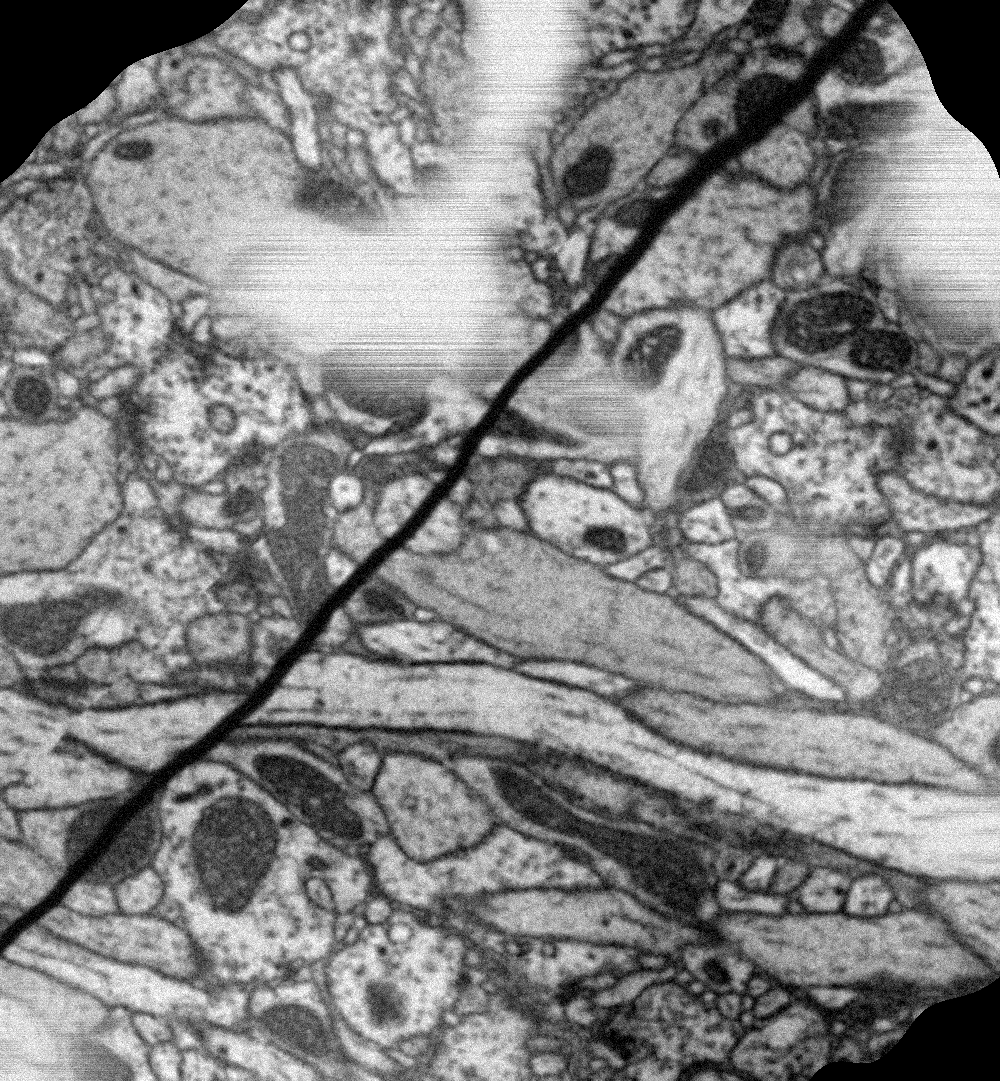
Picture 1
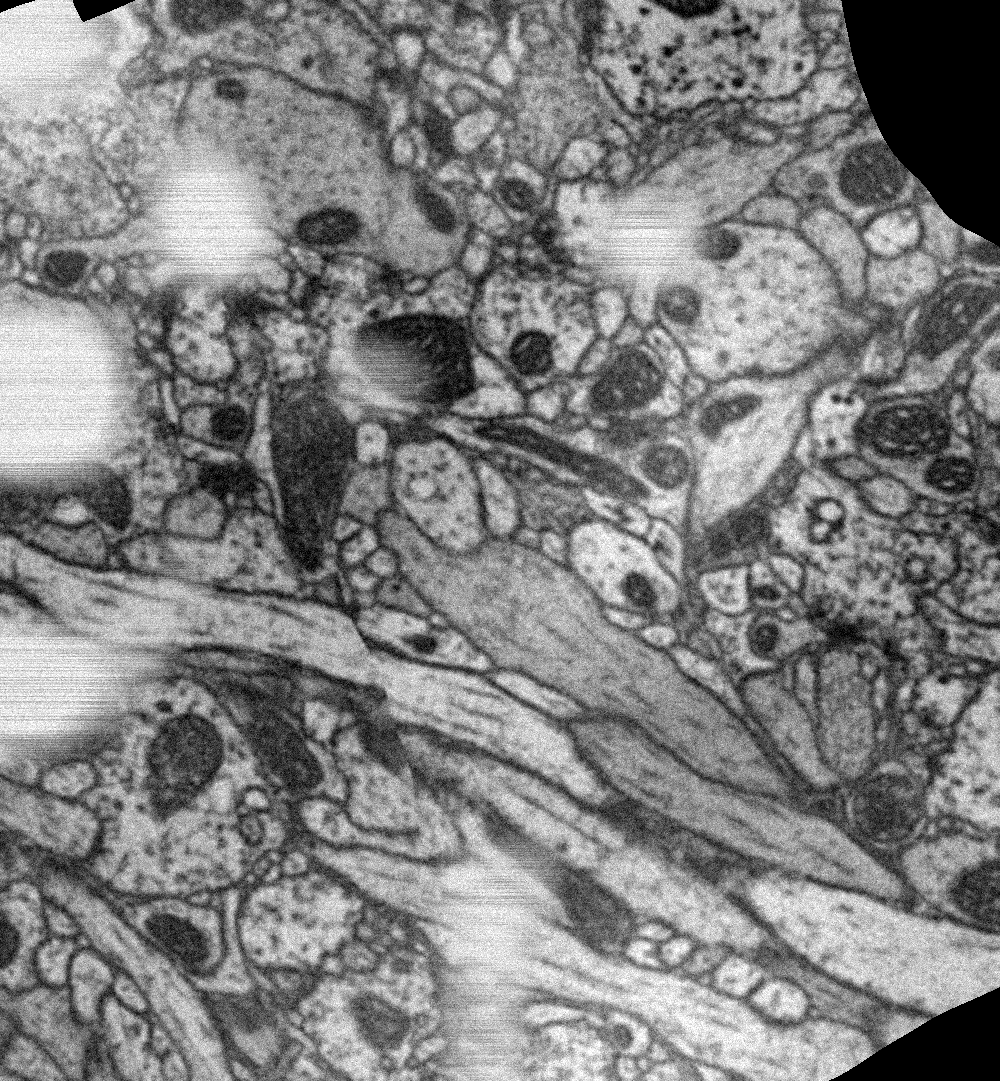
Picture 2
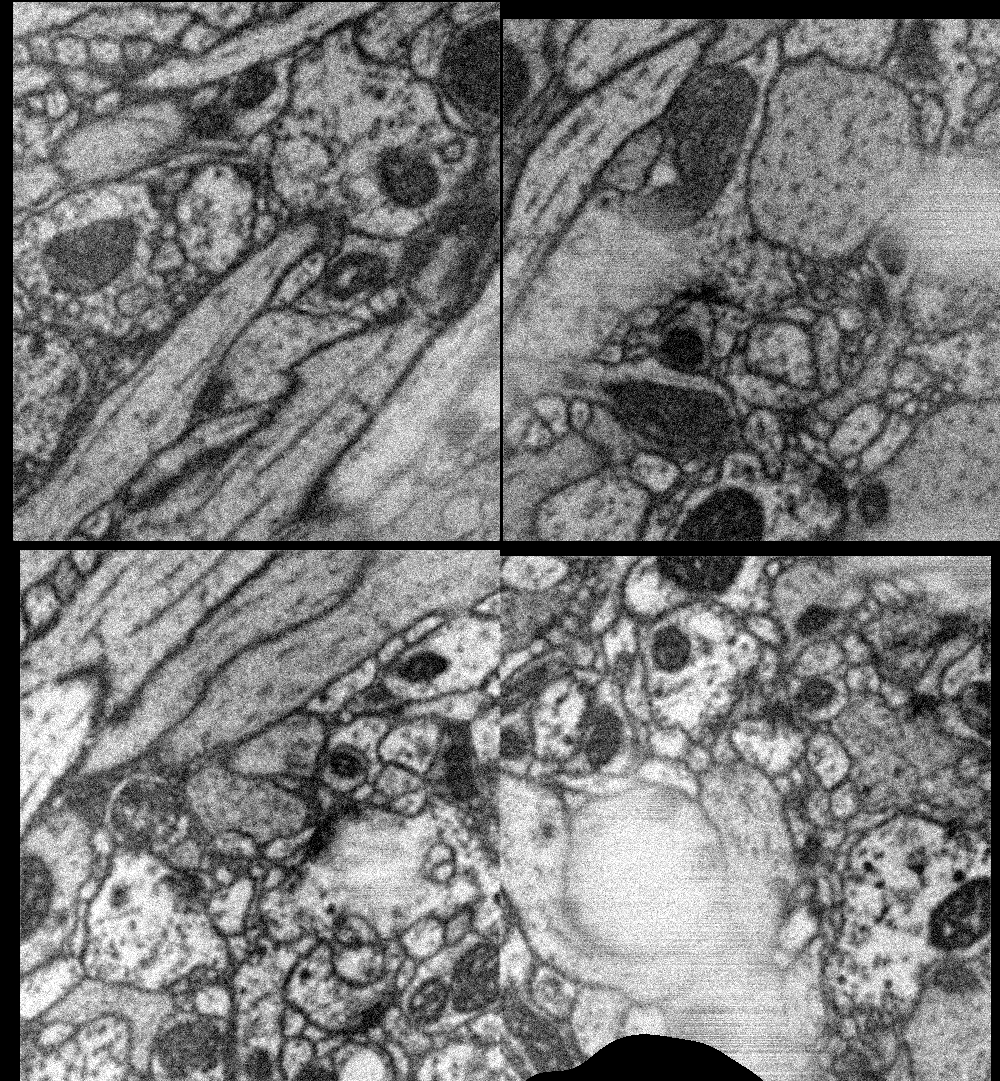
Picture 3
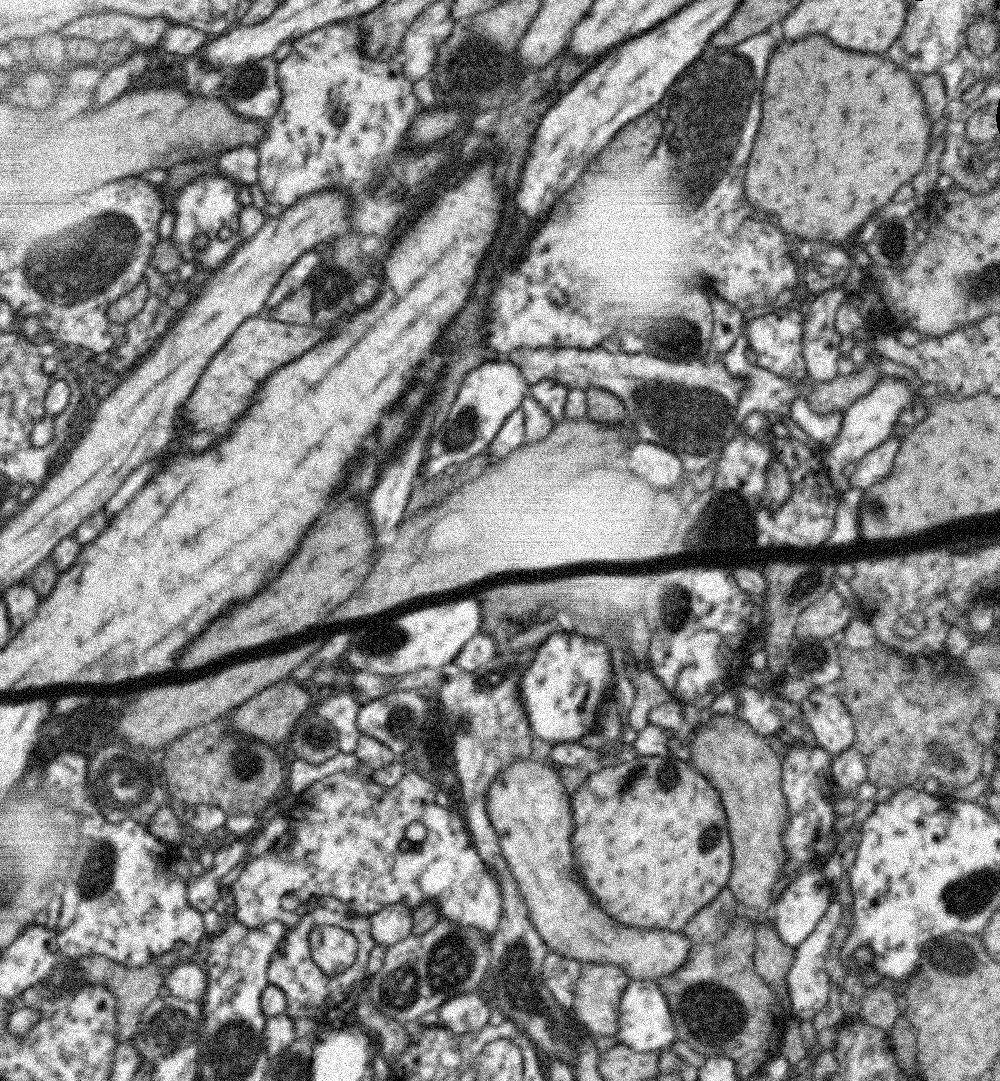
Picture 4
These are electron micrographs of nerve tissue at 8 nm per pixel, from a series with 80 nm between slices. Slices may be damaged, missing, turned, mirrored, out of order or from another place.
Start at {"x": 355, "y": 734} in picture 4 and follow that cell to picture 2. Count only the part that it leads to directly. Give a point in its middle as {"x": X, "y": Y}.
{"x": 740, "y": 661}

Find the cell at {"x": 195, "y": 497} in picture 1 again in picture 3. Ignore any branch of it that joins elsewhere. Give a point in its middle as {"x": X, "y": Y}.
{"x": 683, "y": 344}

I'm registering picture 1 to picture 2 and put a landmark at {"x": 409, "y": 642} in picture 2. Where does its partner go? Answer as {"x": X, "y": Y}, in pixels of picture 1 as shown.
{"x": 407, "y": 649}

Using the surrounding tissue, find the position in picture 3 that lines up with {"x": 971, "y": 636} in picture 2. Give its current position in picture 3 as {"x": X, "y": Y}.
{"x": 277, "y": 956}

